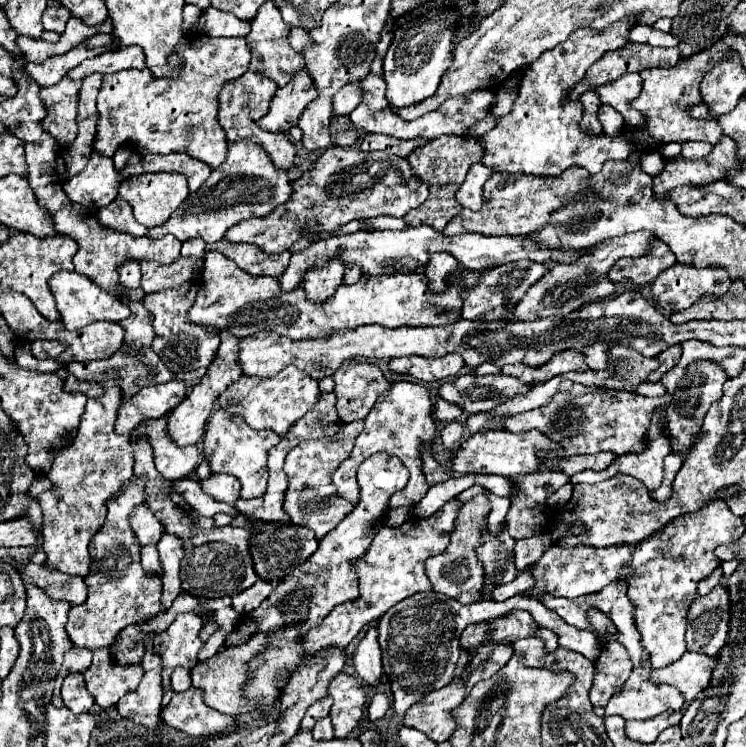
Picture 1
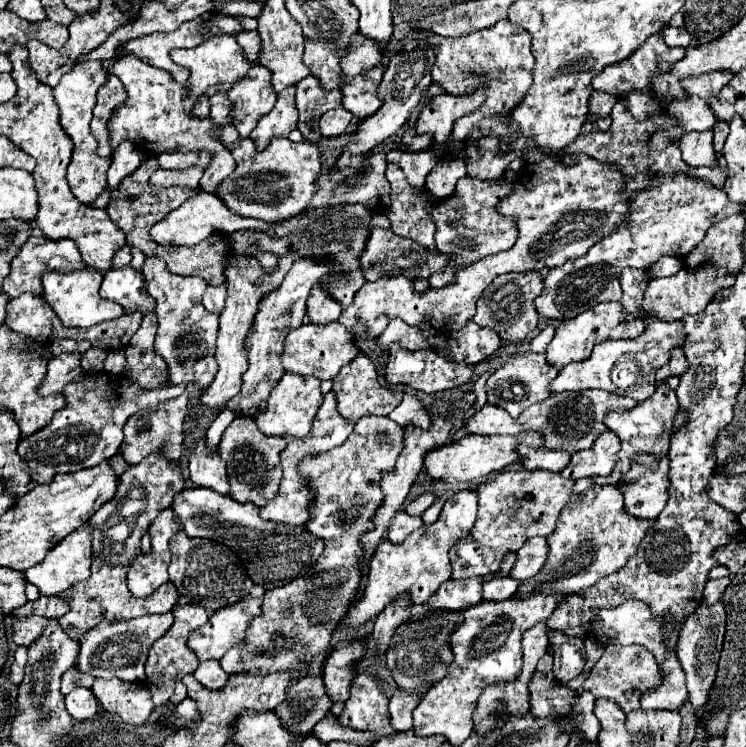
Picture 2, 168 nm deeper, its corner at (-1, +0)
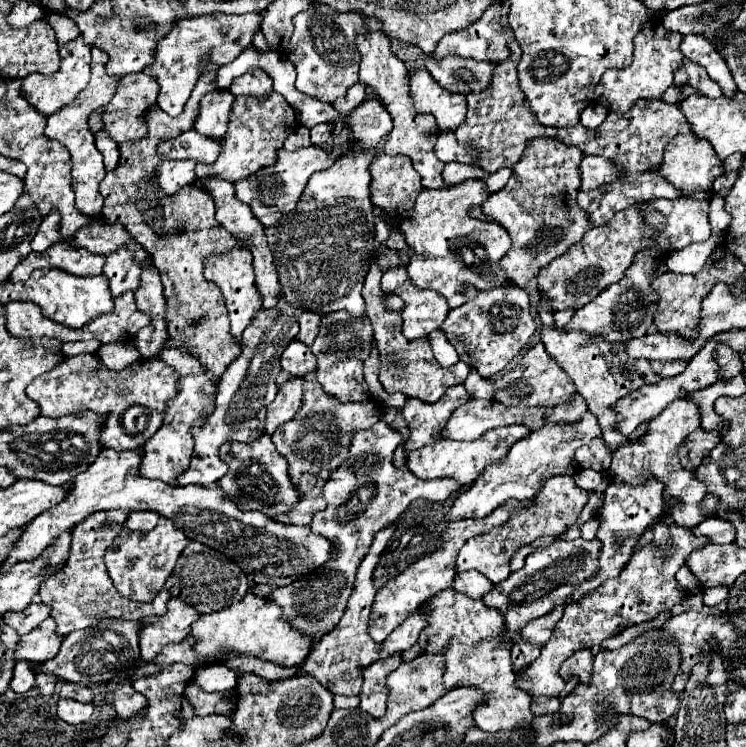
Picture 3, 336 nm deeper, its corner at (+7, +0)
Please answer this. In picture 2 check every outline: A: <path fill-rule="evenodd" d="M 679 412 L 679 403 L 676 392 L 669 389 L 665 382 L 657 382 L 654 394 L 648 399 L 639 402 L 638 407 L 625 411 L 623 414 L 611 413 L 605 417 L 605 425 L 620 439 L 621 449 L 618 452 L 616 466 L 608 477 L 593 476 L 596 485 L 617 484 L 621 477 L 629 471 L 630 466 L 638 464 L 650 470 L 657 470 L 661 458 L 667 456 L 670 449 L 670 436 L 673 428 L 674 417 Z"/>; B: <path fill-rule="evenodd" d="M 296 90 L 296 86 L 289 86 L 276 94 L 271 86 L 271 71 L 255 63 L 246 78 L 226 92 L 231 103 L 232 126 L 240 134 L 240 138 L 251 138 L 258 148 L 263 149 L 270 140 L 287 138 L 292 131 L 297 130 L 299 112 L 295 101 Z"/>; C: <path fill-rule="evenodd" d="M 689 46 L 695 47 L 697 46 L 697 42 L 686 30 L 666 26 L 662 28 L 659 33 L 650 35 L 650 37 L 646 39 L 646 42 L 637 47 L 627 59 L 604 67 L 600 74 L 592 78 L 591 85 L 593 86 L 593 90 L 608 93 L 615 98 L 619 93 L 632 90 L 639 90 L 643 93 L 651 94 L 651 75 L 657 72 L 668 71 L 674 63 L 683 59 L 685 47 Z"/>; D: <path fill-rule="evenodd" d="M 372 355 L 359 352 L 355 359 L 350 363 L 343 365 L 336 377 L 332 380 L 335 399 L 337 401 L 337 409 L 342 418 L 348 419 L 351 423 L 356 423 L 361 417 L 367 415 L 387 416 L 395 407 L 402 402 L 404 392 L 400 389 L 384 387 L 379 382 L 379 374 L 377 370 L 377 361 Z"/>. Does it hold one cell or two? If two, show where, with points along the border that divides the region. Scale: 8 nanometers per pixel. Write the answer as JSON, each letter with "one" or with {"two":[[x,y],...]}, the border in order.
{"A":"one","B":{"two":[[277,94],[276,100],[271,105],[269,111],[252,129],[251,137]]},"C":{"two":[[659,33],[658,35],[668,46],[684,48]]},"D":"one"}

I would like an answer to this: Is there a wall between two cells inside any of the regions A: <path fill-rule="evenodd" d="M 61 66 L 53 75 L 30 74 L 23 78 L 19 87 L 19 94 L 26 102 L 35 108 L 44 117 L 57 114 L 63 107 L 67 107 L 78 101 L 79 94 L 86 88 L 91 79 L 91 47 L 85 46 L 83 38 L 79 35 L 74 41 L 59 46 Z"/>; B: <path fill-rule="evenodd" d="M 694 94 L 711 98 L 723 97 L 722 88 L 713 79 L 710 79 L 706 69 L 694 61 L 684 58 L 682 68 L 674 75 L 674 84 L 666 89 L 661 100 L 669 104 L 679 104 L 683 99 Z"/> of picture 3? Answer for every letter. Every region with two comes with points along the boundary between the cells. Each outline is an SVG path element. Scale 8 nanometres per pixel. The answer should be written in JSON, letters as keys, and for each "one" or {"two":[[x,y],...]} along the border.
{"A":"one","B":{"two":[[674,84],[693,86],[699,93]]}}

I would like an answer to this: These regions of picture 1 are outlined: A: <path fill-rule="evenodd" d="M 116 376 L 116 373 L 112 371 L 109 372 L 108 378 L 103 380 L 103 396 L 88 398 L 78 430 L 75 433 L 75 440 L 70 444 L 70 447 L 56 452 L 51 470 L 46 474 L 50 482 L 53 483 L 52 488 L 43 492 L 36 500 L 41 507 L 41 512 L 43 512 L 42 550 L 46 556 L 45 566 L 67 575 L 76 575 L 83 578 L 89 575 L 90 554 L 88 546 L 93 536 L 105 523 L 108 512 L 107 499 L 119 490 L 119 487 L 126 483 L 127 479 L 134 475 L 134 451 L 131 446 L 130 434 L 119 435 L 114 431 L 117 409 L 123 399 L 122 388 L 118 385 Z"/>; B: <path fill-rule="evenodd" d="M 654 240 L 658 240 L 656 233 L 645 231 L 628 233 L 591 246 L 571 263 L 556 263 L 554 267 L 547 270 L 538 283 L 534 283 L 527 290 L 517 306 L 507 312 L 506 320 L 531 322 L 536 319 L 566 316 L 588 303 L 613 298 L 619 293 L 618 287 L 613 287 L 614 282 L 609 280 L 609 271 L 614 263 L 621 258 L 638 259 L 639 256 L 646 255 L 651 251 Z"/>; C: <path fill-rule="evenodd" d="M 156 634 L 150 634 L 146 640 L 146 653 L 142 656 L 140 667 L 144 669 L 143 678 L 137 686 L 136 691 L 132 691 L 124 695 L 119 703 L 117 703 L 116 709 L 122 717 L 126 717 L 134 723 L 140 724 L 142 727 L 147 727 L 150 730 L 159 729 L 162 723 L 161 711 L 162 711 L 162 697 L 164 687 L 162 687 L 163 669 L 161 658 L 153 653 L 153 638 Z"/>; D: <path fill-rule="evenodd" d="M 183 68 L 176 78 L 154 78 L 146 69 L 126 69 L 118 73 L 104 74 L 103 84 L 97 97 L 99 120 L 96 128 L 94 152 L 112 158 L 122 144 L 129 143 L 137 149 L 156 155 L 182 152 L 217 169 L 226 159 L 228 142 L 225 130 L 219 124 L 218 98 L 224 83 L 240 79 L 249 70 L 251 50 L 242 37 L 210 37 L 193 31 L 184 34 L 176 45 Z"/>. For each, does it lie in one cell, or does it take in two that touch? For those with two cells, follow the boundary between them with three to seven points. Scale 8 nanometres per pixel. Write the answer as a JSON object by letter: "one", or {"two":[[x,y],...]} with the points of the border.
{"A":"one","B":"one","C":"one","D":"one"}

